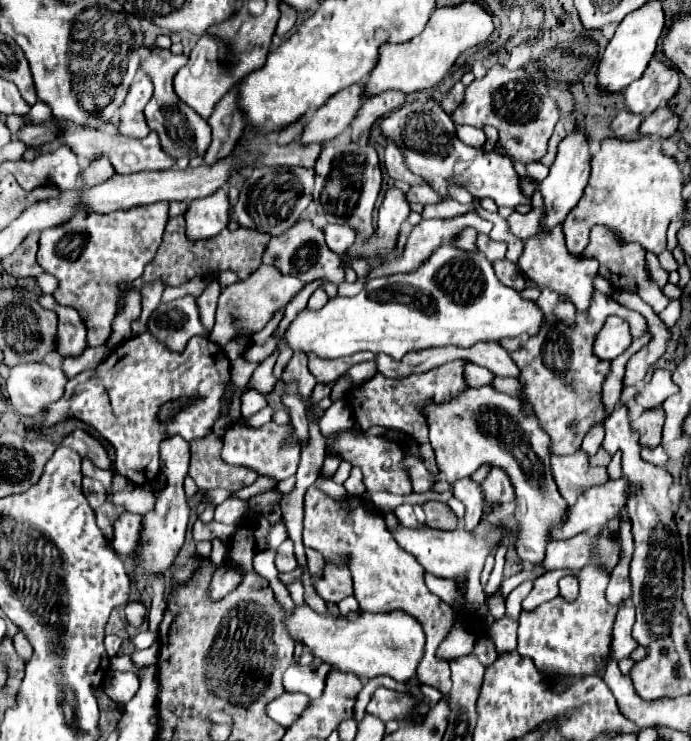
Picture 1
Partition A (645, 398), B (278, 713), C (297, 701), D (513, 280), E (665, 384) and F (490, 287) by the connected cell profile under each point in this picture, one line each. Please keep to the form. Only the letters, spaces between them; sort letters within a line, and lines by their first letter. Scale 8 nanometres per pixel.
A E
B C
D
F

